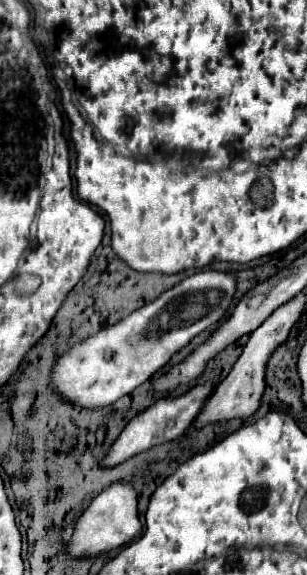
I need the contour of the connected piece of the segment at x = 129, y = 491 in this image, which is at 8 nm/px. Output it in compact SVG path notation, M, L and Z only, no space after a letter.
M115 484L105 488L79 518L75 536L71 538L71 552L75 552L75 556L103 554L117 546L127 544L129 540L135 538L135 534L139 534L139 530L141 530L141 524L137 518L137 494L133 486Z

